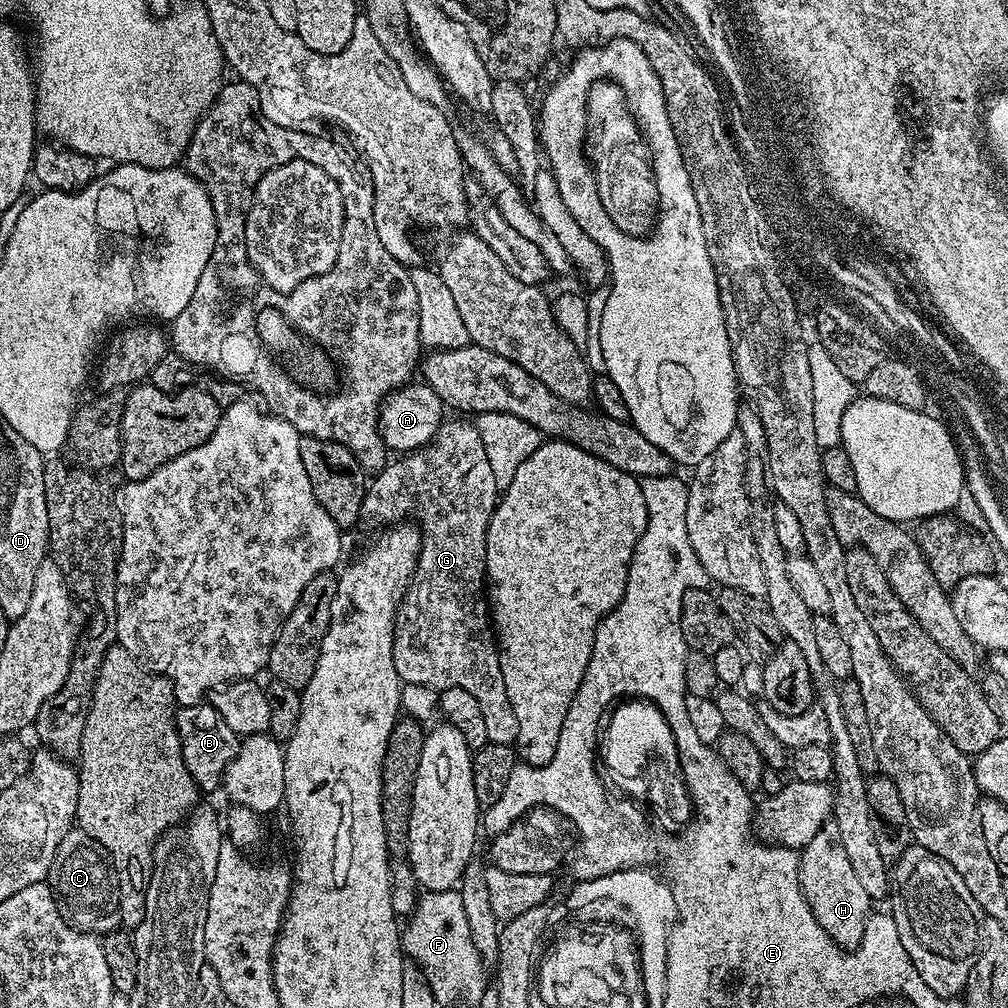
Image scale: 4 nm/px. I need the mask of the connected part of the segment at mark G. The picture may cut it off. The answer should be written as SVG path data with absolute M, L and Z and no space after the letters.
M445 419L435 436L424 447L393 459L384 465L383 470L371 477L370 483L364 489L363 515L367 519L369 516L376 524L384 524L380 526L395 526L411 518L420 529L420 557L416 563L416 573L412 575L412 583L409 584L404 599L400 602L400 609L396 611L396 625L394 626L394 670L398 670L401 681L404 684L414 683L420 687L432 687L437 690L461 688L474 694L474 698L478 698L478 706L482 706L482 718L486 722L488 742L490 744L515 745L518 738L518 718L514 718L514 710L506 698L506 682L502 678L500 653L490 619L490 605L486 595L486 530L492 517L492 511L496 508L498 489L494 482L494 470L490 470L490 461L486 458L486 446L482 446L482 434L478 434L475 423L471 419L456 419L460 420Z

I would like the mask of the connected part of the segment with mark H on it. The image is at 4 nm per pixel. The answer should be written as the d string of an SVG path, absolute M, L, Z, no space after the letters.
M834 822L824 824L818 834L810 838L799 857L800 889L818 926L830 934L838 947L845 950L859 948L874 901L866 894L858 874L854 874L854 866L850 866L850 857L842 847L842 834L838 834L838 826Z

